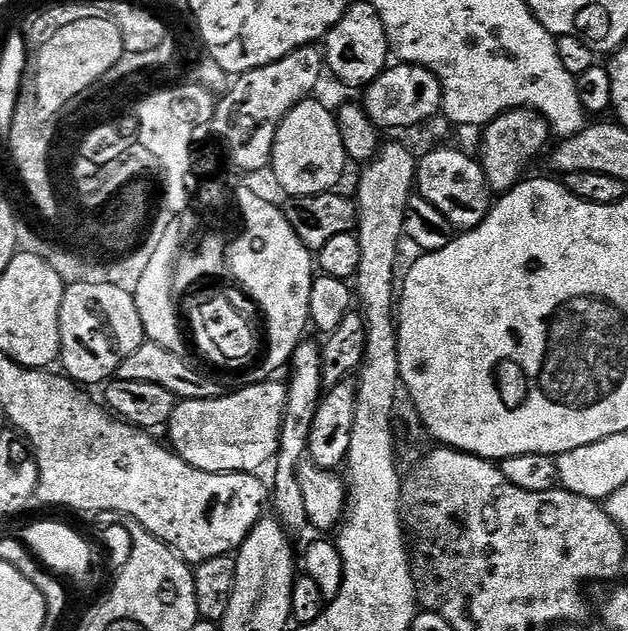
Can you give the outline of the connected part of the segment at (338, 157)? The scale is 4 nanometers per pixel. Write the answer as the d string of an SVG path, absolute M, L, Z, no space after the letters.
M314 100L296 103L296 107L284 115L276 131L272 174L283 189L283 194L291 197L307 197L337 190L348 166L337 116L328 106Z

